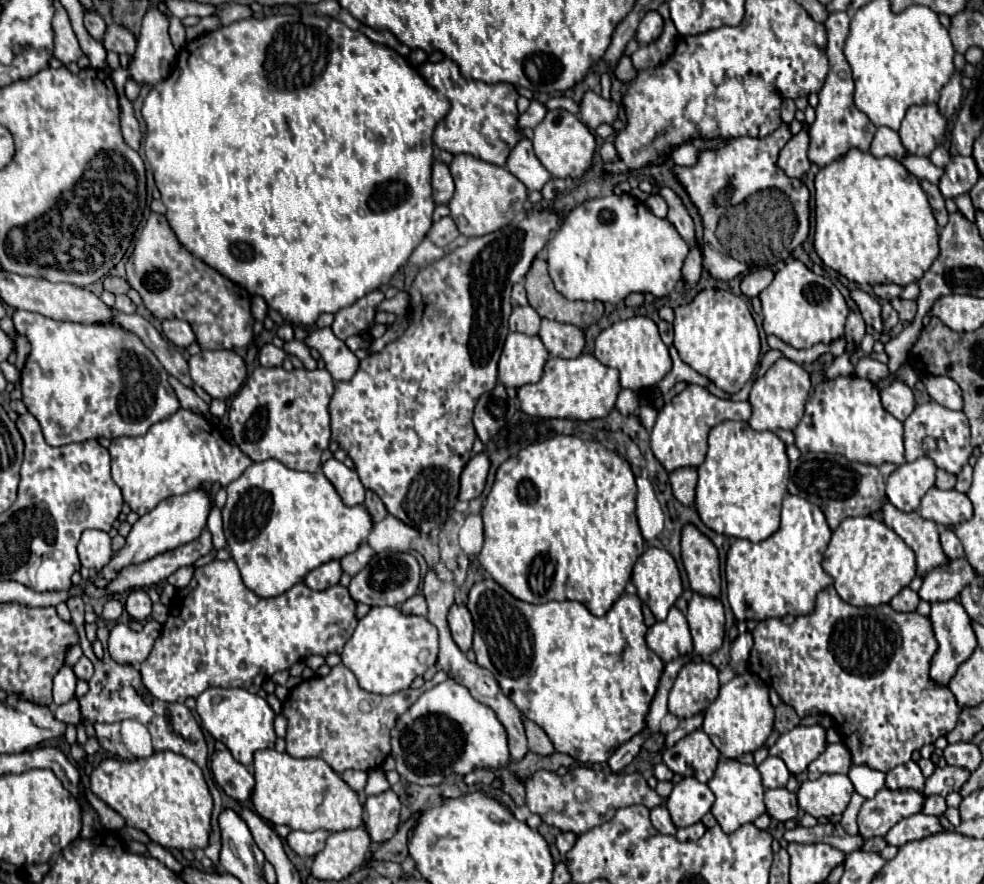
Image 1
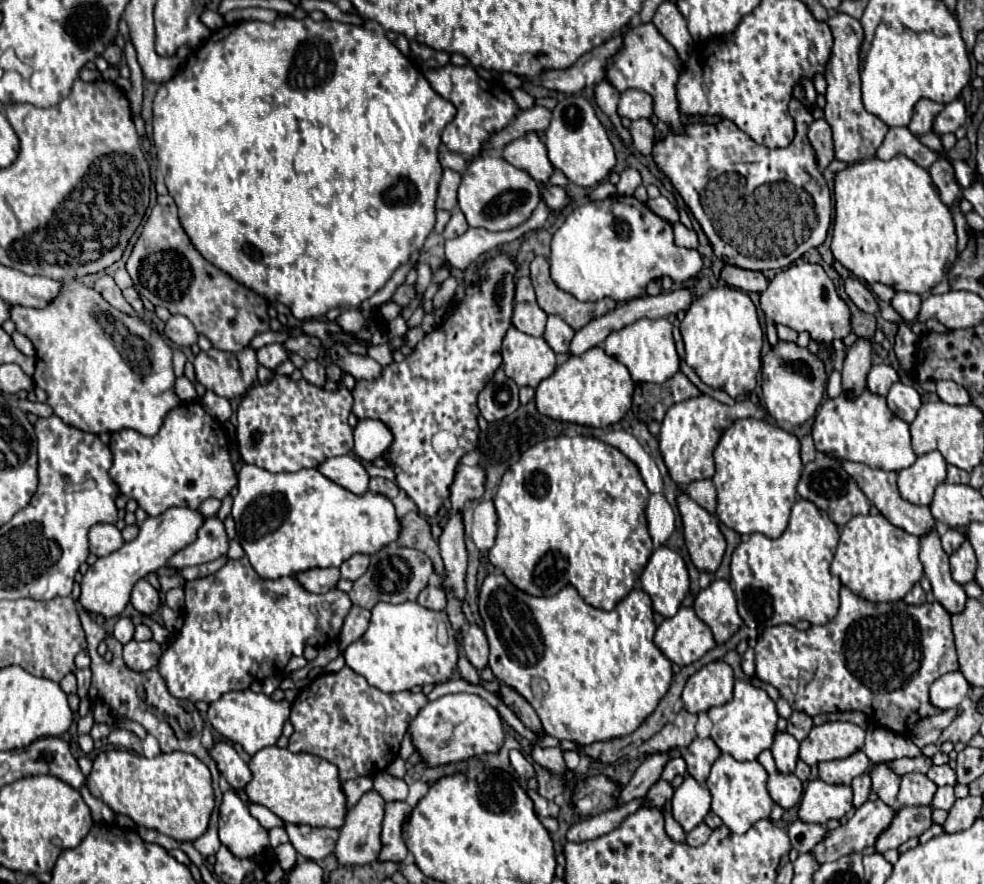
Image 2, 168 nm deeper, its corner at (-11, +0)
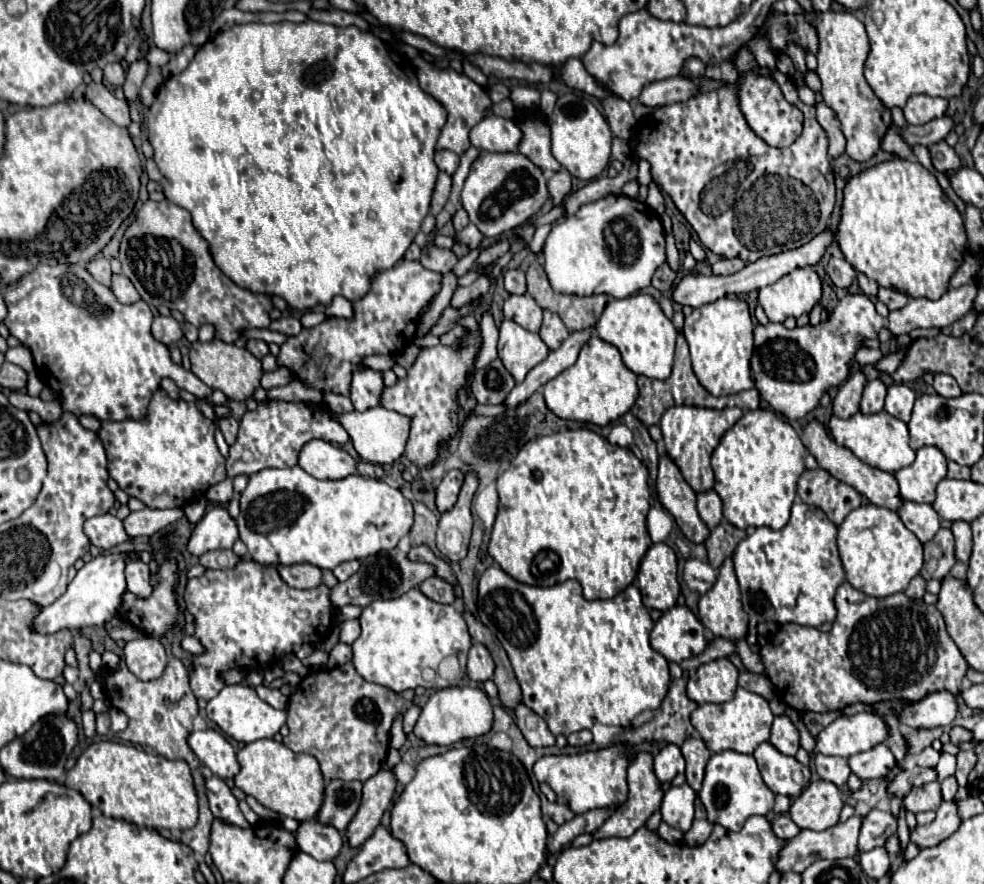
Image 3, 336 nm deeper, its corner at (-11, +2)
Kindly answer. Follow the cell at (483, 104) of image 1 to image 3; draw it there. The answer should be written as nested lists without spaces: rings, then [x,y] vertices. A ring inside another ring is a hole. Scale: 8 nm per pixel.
[[[417,56],[413,60],[413,66],[415,66],[415,72],[417,72],[417,78],[419,78],[421,88],[427,94],[431,94],[447,110],[447,122],[445,122],[445,126],[443,126],[443,130],[439,134],[437,150],[451,150],[451,152],[455,152],[455,154],[461,156],[471,146],[471,142],[469,142],[469,130],[481,118],[485,118],[487,110],[491,108],[491,100],[489,100],[485,88],[481,88],[473,80],[469,80],[465,74],[457,74],[451,68],[439,70],[439,68],[431,66],[427,60],[423,60],[421,56]]]

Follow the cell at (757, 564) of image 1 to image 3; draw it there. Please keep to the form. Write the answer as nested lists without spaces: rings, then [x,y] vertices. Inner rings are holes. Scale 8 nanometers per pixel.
[[[797,500],[789,522],[779,532],[761,526],[737,546],[733,554],[735,574],[745,612],[751,616],[751,626],[759,622],[821,626],[835,620],[833,598],[845,580],[835,536],[837,526],[819,508]]]

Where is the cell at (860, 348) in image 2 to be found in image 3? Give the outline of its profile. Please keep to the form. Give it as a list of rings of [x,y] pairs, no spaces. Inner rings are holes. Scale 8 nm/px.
[[[855,372],[853,376],[849,376],[849,380],[839,388],[837,396],[833,398],[833,414],[835,416],[849,418],[859,412],[859,402],[861,402],[865,382],[867,380],[861,372]]]

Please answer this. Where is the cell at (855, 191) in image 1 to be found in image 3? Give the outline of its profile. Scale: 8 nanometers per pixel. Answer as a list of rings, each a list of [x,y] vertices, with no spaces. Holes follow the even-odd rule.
[[[895,158],[881,162],[861,174],[853,176],[845,186],[845,200],[841,208],[841,222],[837,228],[837,240],[845,260],[867,278],[875,280],[883,288],[895,288],[911,298],[939,300],[947,288],[951,276],[963,262],[963,250],[967,234],[963,218],[955,204],[947,198],[937,178],[925,170],[917,160]]]

